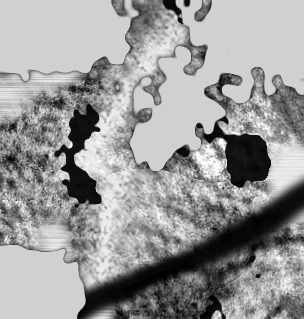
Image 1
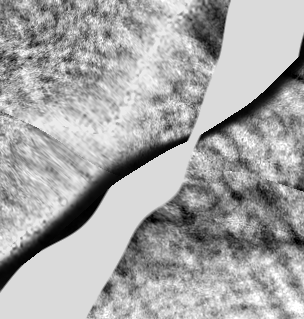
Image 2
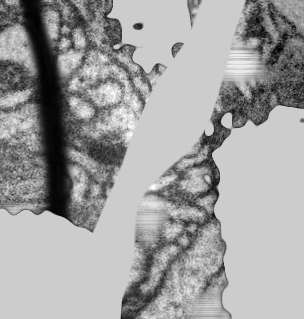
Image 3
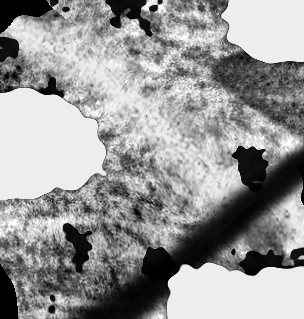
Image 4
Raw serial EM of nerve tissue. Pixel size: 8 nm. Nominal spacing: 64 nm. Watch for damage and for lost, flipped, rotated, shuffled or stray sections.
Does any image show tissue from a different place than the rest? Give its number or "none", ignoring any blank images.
3

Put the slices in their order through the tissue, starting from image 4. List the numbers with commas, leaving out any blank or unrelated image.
4, 2, 1

